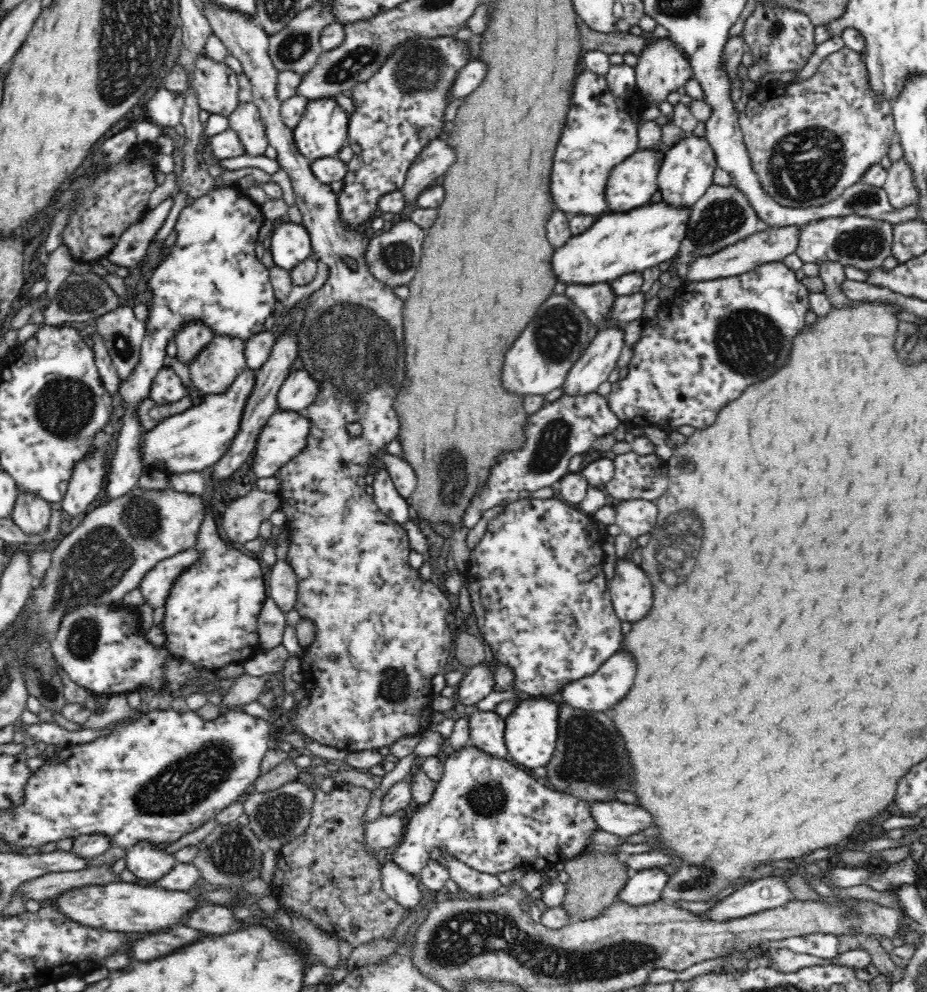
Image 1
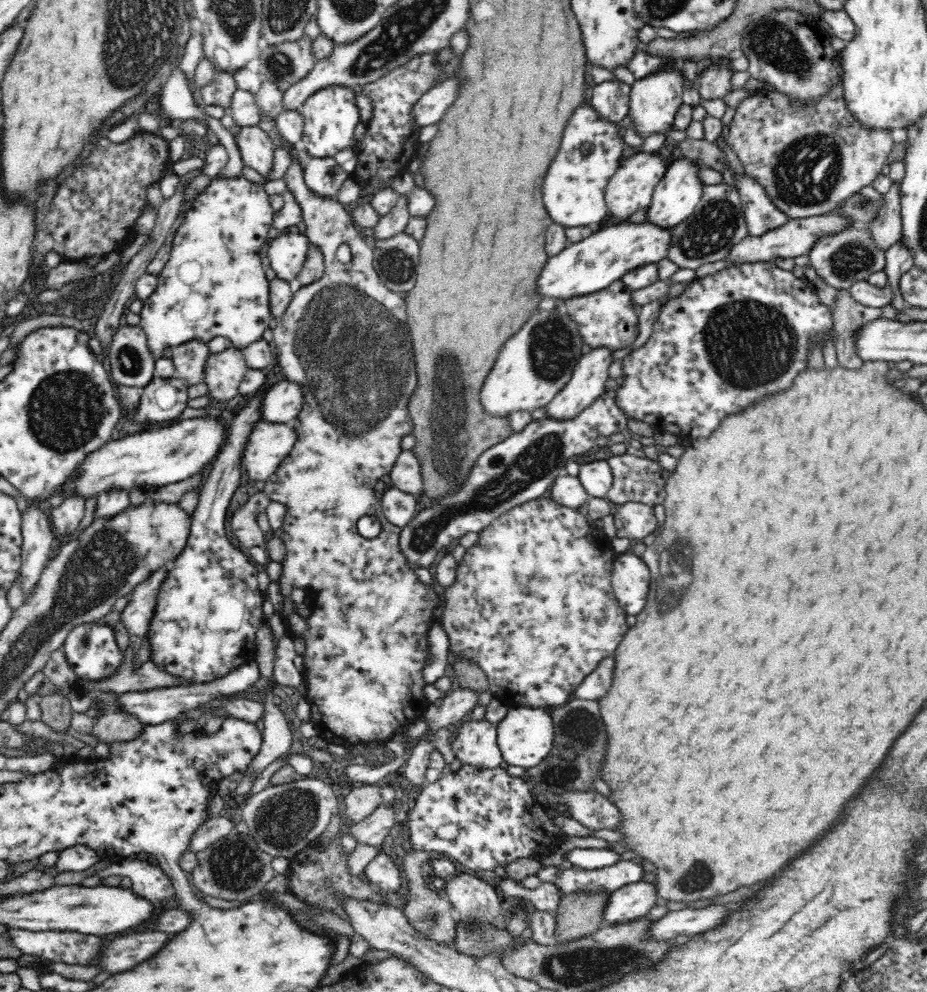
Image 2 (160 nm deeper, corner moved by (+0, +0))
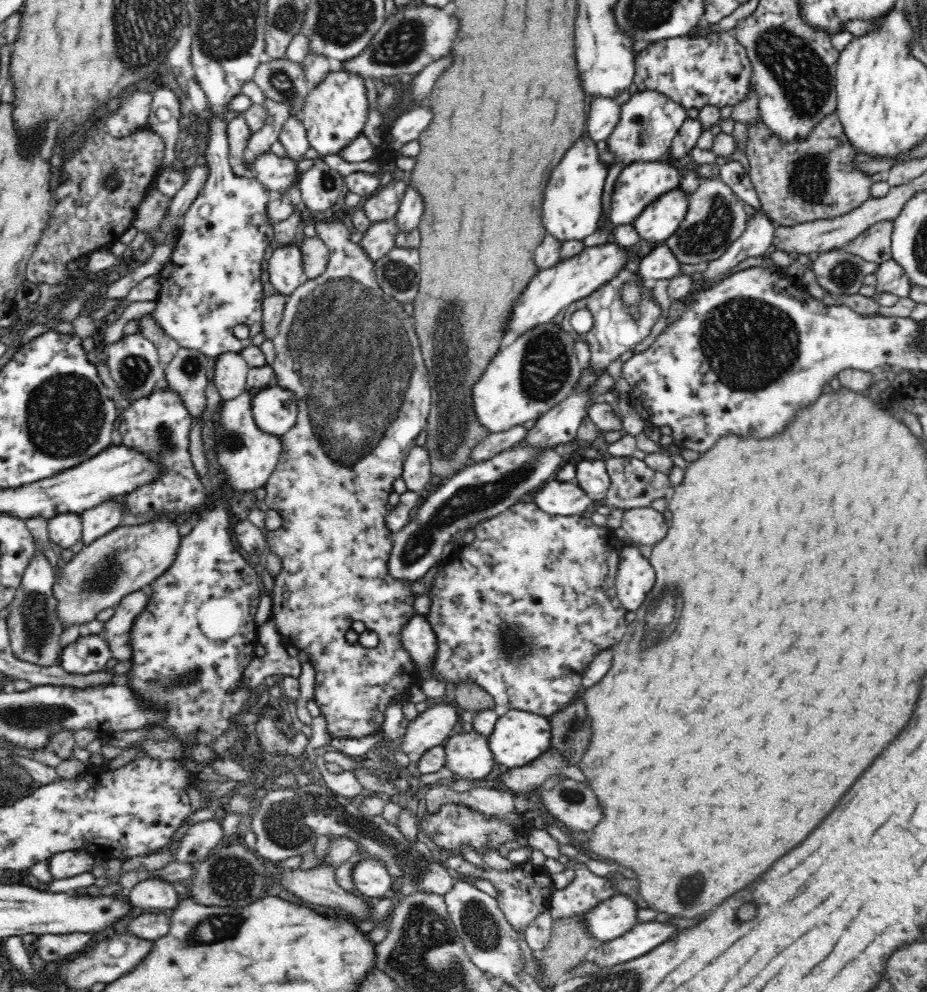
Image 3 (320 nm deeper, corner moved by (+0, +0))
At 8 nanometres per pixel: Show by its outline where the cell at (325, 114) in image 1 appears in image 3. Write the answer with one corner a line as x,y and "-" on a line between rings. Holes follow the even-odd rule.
346,69
329,71
320,84
310,88
299,114
310,146
320,154
338,154
363,132
369,115
365,80

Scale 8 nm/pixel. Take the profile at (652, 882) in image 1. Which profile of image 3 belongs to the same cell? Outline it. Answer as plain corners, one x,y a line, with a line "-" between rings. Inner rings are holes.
613,894
582,915
586,933
600,942
614,940
629,931
637,922
637,906
626,895

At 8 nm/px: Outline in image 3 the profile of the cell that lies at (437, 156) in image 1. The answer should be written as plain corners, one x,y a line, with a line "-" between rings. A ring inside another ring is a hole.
394,219
385,220
373,225
371,224
369,228
363,232
359,244
375,264
378,259
381,259
395,247
397,234
396,221
394,221

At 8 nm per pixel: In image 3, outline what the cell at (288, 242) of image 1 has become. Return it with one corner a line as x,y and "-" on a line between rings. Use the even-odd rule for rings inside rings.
297,243
278,247
266,258
269,281
280,295
289,297
309,279
304,272
302,253

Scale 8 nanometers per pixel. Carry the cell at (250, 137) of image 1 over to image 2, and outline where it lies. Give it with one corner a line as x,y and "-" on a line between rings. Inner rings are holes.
257,126
242,128
238,138
235,139
243,158
243,164
256,170
265,179
272,180
270,174
274,166
274,150
276,146
264,130

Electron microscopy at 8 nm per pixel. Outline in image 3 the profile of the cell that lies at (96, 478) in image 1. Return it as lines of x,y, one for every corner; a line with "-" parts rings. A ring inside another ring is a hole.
64,513
47,520
48,534
53,547
70,549
81,540
82,521
79,514

